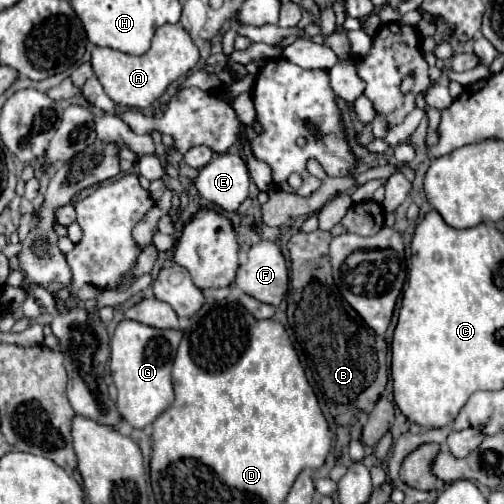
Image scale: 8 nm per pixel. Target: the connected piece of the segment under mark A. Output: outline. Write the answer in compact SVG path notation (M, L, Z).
M164 25L158 27L152 37L152 47L140 55L130 57L126 53L96 47L92 51L92 69L104 87L106 95L120 107L148 109L154 101L162 97L170 83L186 75L198 63L198 47L192 43L188 31L182 25Z

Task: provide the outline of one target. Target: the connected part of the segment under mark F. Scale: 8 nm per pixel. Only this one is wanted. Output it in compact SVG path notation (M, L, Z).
M272 241L252 245L246 263L238 267L236 285L250 297L278 307L288 291L286 261Z

